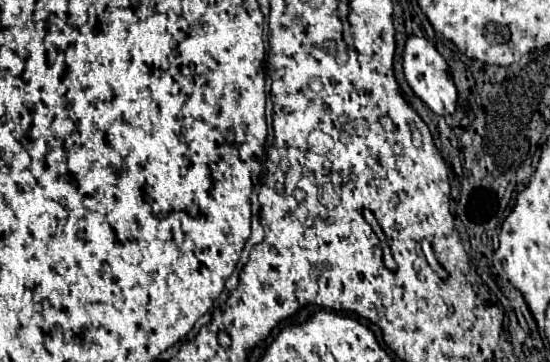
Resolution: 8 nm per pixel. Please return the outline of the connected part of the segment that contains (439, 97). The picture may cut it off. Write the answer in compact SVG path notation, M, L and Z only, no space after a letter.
M409 37L405 51L403 51L403 71L405 79L415 91L415 95L437 115L451 115L457 105L457 89L449 75L447 61L441 57L441 53L423 37Z

